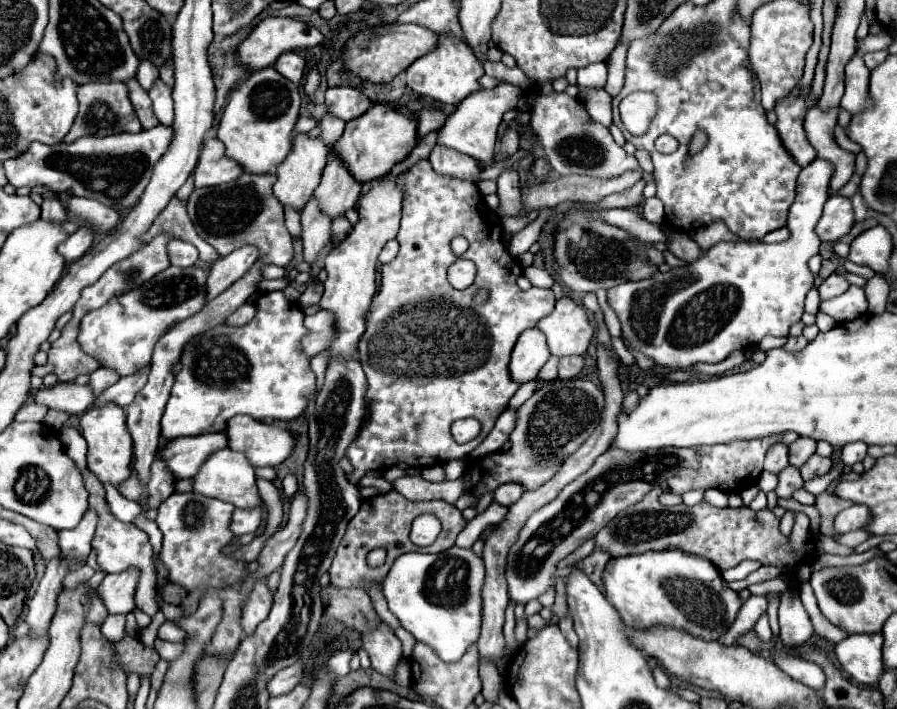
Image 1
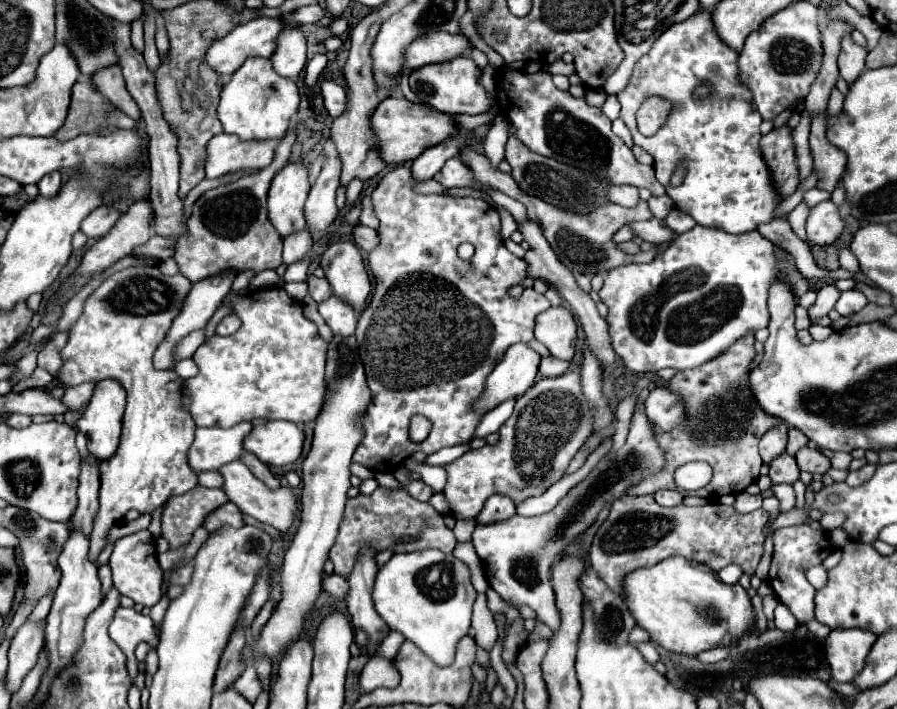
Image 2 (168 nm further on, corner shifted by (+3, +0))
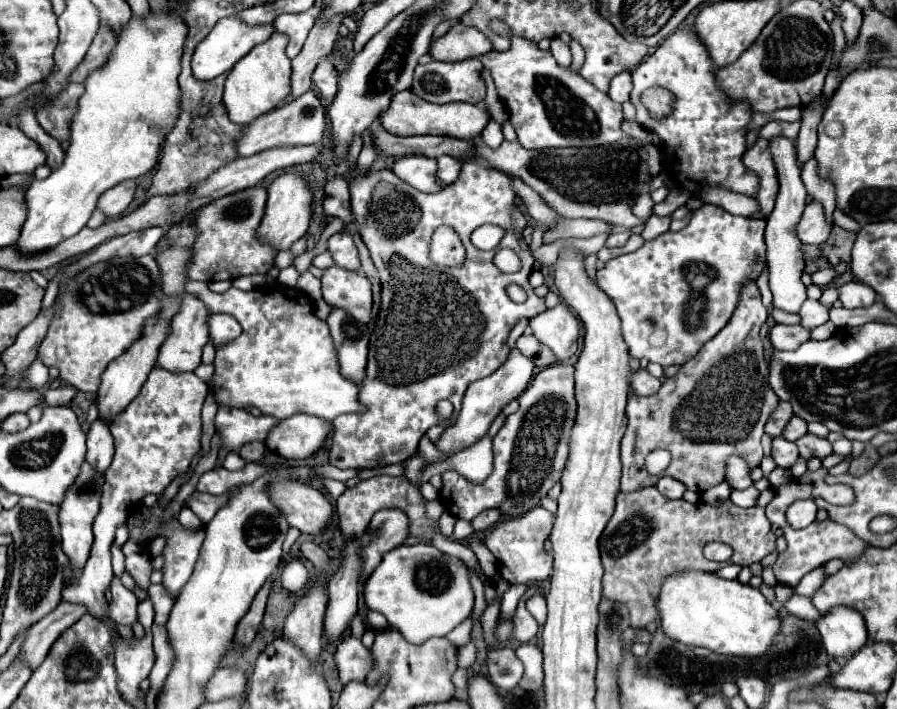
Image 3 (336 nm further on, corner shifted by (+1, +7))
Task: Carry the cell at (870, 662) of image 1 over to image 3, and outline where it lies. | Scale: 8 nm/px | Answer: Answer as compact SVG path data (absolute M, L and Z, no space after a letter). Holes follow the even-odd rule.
M848 606L832 608L820 618L816 628L828 656L836 662L848 662L868 642L862 614Z

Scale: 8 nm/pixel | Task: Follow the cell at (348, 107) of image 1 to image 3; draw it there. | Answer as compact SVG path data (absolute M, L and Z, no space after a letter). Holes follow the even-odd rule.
M322 60L316 66L316 70L312 74L312 80L314 80L316 88L320 90L320 96L326 102L332 102L332 98L336 96L336 90L338 90L338 72L336 72L336 68L330 62Z

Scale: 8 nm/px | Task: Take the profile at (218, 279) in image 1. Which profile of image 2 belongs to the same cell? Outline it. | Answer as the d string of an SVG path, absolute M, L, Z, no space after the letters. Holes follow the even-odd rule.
M222 273L222 275L218 275L218 277L206 277L206 281L200 281L200 283L194 283L194 285L192 285L190 293L186 295L186 299L184 299L184 303L182 303L180 315L174 319L170 331L166 333L164 341L158 345L158 349L156 349L156 353L154 353L154 367L156 367L156 369L170 369L170 367L174 365L174 347L176 347L186 335L190 335L192 331L200 331L200 329L204 329L204 327L208 325L208 321L210 321L210 317L214 315L214 311L220 307L220 303L224 301L224 297L230 293L230 285L232 285L234 277L236 277L236 273Z

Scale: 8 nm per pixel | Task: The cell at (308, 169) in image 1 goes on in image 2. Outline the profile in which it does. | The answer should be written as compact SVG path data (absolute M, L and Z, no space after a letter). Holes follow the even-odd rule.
M288 163L272 179L268 193L268 219L280 237L306 229L304 203L308 191L308 169L302 163Z

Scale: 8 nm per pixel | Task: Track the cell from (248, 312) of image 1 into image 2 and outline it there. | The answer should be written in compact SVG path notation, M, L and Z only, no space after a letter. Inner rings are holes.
M232 313L232 315L226 315L226 317L218 323L216 335L232 335L232 333L238 331L238 329L240 329L240 321L238 321L238 317Z

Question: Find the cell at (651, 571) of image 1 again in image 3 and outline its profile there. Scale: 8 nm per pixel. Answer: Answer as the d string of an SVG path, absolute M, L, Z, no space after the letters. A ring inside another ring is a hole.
M686 570L684 574L668 576L662 582L656 608L660 616L660 628L668 638L682 642L684 646L702 646L724 656L762 656L772 646L772 640L780 630L780 616L776 608L766 602L760 590L738 580L724 580L714 572L700 574L700 570Z

